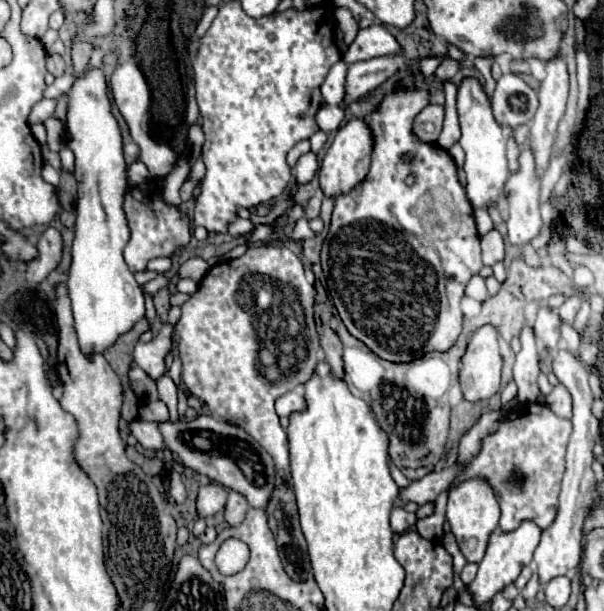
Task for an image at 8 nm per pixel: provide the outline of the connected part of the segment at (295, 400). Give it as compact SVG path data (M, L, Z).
M299 390L287 392L287 394L279 396L275 402L275 410L279 416L289 416L291 412L303 410L303 408L305 408L305 400L303 400L303 394Z

